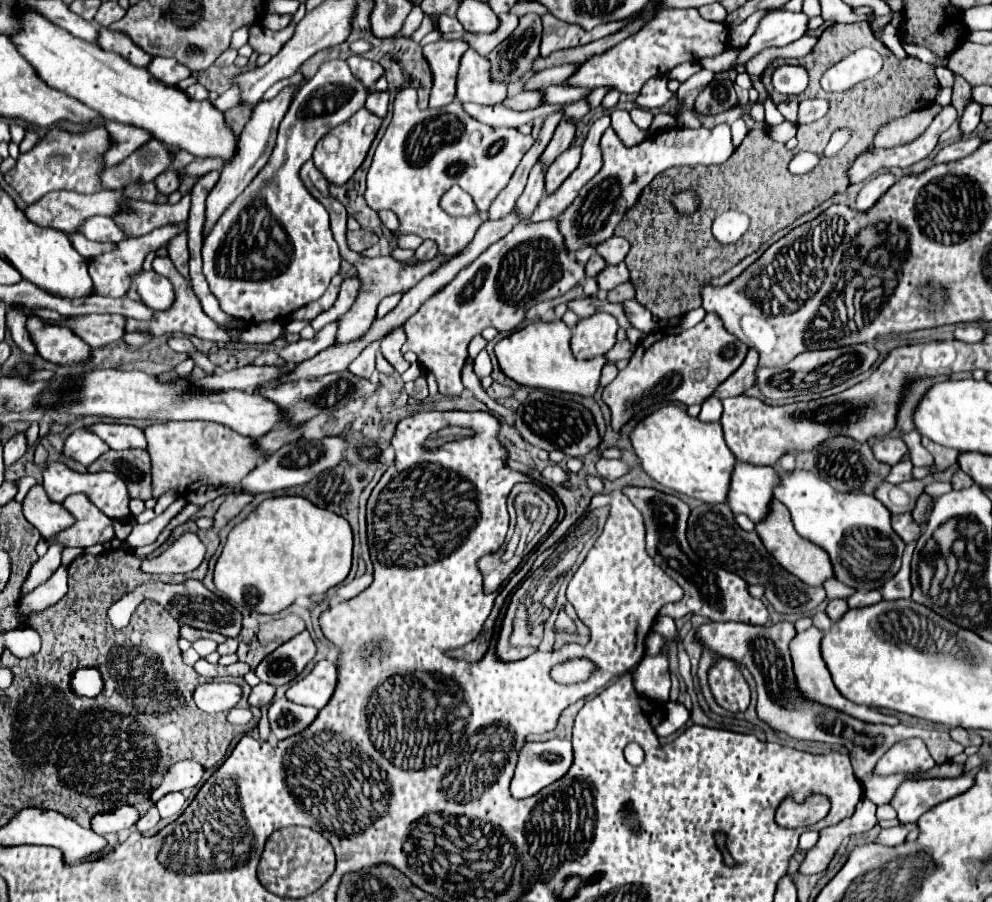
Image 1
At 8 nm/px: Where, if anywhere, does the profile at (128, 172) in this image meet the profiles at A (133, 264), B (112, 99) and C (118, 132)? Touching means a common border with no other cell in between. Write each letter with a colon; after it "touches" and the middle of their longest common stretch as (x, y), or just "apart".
A: apart
B: touches (160, 141)
C: touches (129, 155)

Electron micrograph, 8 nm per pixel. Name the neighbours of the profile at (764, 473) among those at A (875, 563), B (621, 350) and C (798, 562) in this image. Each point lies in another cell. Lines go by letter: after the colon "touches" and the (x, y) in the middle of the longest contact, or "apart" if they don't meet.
A: touches (777, 483)
B: apart
C: touches (766, 512)

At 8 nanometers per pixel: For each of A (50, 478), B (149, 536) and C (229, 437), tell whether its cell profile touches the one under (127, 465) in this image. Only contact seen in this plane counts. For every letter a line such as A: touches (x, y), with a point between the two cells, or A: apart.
A: touches (117, 476)
B: apart
C: touches (151, 473)

